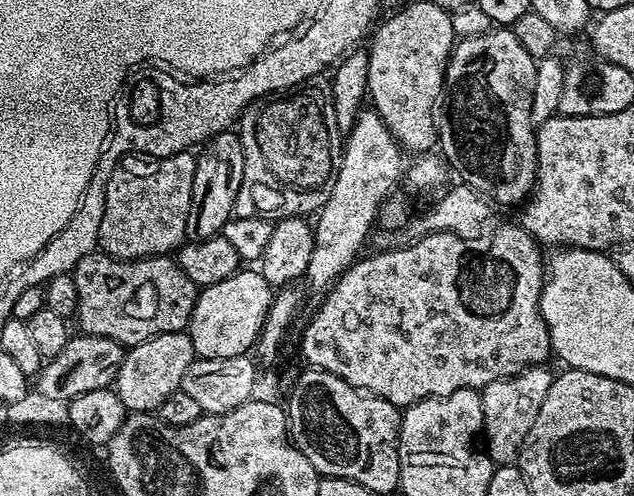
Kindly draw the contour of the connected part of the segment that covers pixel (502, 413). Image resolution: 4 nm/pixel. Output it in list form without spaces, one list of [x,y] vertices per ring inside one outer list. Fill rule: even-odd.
[[[547,366],[523,368],[517,374],[502,376],[500,380],[489,382],[482,388],[481,410],[483,411],[483,430],[481,440],[485,445],[487,455],[491,457],[492,464],[496,466],[502,466],[502,464],[514,465],[518,461],[519,451],[525,442],[525,434],[529,434],[529,426],[533,426],[541,402],[545,398],[545,394],[549,394],[549,386],[553,379],[553,372],[550,372],[549,369],[550,367]]]

